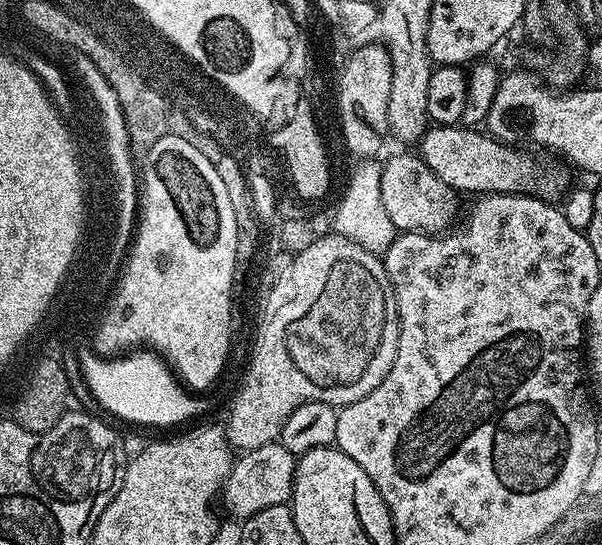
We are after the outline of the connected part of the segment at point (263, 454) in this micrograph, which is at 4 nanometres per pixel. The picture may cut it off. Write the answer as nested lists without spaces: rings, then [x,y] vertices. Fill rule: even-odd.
[[[276,440],[261,448],[244,450],[232,461],[229,476],[223,482],[221,503],[236,520],[252,518],[257,512],[274,506],[285,506],[291,501],[297,458]]]

